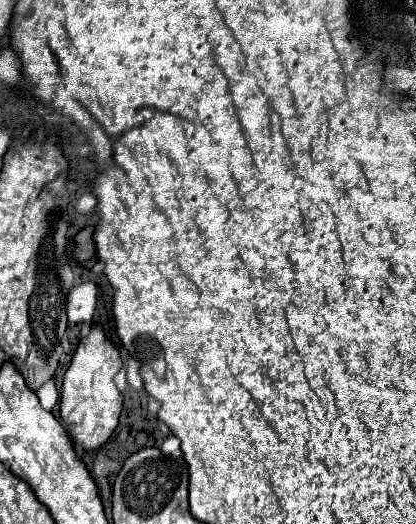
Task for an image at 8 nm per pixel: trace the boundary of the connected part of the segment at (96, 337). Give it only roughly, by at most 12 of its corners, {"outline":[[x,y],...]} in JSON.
{"outline":[[93,323],[61,389],[79,453],[107,443],[123,397],[119,349]]}

